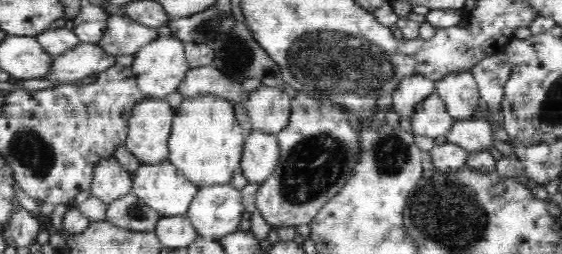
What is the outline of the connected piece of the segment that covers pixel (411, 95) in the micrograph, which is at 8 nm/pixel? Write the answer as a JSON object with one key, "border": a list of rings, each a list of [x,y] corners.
{"border":[[[422,75],[406,77],[393,96],[393,110],[401,118],[409,118],[420,102],[435,92],[435,84]]]}

